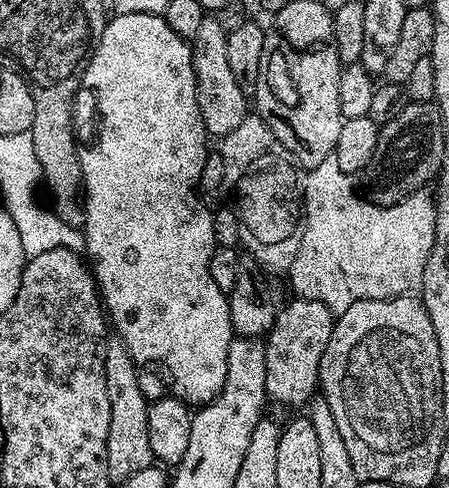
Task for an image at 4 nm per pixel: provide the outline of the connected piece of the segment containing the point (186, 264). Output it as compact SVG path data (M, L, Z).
M122 14L113 15L104 25L104 33L90 58L80 79L81 89L92 92L92 108L96 111L96 120L100 129L96 132L96 141L92 148L80 148L80 169L84 175L82 196L84 201L84 246L90 271L95 279L98 295L110 317L111 327L115 335L126 346L130 358L138 374L138 386L142 386L142 394L149 401L158 400L171 393L178 400L189 406L203 406L217 396L226 382L228 369L228 351L234 339L228 298L225 292L214 286L214 278L210 278L210 258L213 248L217 247L212 225L212 212L203 204L205 201L198 195L198 185L202 166L210 155L210 137L202 122L202 110L198 110L198 94L196 79L192 69L192 45L183 40L164 20L163 16L154 14Z

